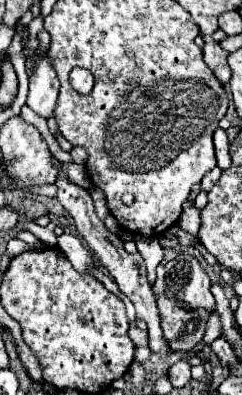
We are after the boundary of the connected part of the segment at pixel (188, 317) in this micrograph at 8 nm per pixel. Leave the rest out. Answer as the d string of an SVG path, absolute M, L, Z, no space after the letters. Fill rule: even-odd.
M159 265L153 292L155 297L157 297L157 307L159 315L161 315L163 335L169 341L173 351L189 351L205 337L207 319L209 319L211 311L207 311L207 309L185 311L173 299L165 297L165 275L165 267Z

